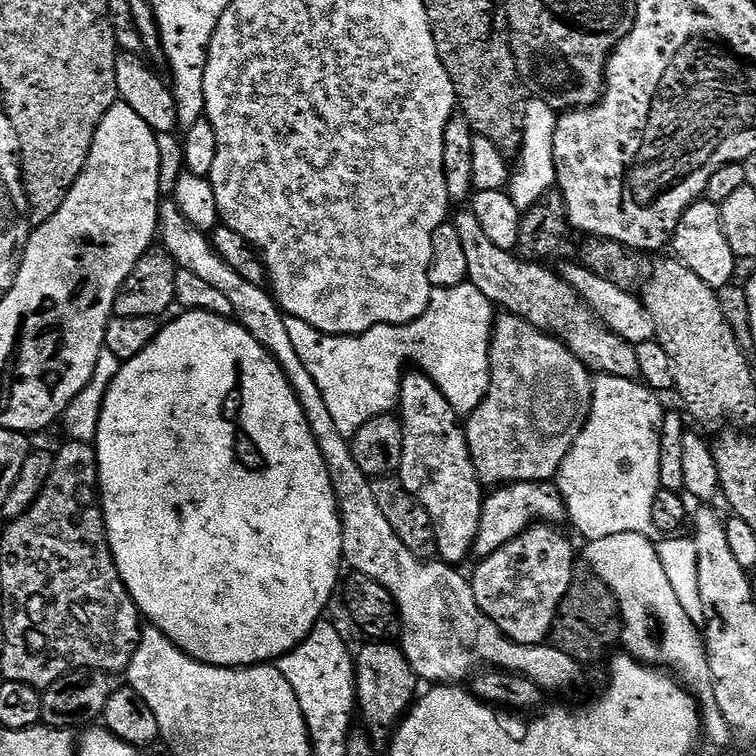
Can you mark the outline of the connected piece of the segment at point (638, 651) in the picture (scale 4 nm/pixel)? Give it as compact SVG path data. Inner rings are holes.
M610 534L610 538L598 538L587 541L584 556L588 559L591 575L602 578L606 586L616 595L620 607L620 623L622 625L622 648L627 655L633 656L641 664L667 669L680 681L683 687L692 693L696 701L703 723L706 725L706 736L716 744L733 743L732 727L722 718L722 710L718 710L718 698L714 698L714 674L710 670L708 651L704 648L704 637L701 629L682 610L670 581L666 579L666 570L662 570L662 562L656 553L656 544L642 534Z

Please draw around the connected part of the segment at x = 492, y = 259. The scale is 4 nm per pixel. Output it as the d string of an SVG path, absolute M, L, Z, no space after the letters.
M464 208L453 215L452 223L461 241L465 253L467 281L495 307L521 320L542 332L553 335L570 349L580 362L595 375L624 378L627 381L639 381L641 370L635 345L614 334L597 319L591 307L577 292L547 265L537 261L527 261L513 251L502 250L486 235L482 224L471 210Z

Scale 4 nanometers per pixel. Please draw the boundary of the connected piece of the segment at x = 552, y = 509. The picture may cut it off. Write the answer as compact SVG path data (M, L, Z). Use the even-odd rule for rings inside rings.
M531 480L493 487L484 497L482 516L478 522L475 555L483 558L494 554L494 550L502 550L506 542L518 538L518 534L522 534L533 524L560 526L567 521L567 518L568 511L564 499L555 483L547 480Z

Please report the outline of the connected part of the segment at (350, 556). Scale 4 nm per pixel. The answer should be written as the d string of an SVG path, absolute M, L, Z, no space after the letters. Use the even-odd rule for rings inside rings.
M175 202L161 203L158 236L161 241L164 239L162 247L170 254L177 269L190 270L190 274L210 282L210 286L222 290L222 294L230 298L236 323L276 359L286 374L302 406L302 414L306 414L306 422L310 422L310 434L314 434L318 450L322 452L322 462L330 474L330 486L334 486L334 498L336 507L340 509L342 526L343 563L351 571L366 574L390 590L396 608L400 611L398 643L417 677L421 681L432 680L428 682L436 686L464 682L477 671L476 660L481 660L484 663L481 665L489 669L514 672L518 676L530 678L542 690L570 687L582 672L581 665L570 658L570 654L562 654L562 650L552 647L548 642L514 642L502 634L502 630L498 630L490 618L486 618L474 598L474 590L467 575L463 576L451 564L420 560L410 554L406 546L402 546L402 538L390 530L390 522L386 522L382 510L378 510L378 502L374 502L372 480L362 474L362 470L358 470L358 462L354 462L349 437L338 434L338 426L334 426L334 418L326 401L322 399L322 390L318 390L314 378L310 378L310 370L302 366L302 358L298 358L298 353L294 351L290 334L286 331L285 315L280 311L271 291L267 287L254 286L254 282L246 282L246 278L241 278L232 267L226 266L226 262L222 262L222 258L218 258L212 248L211 239L186 222Z

